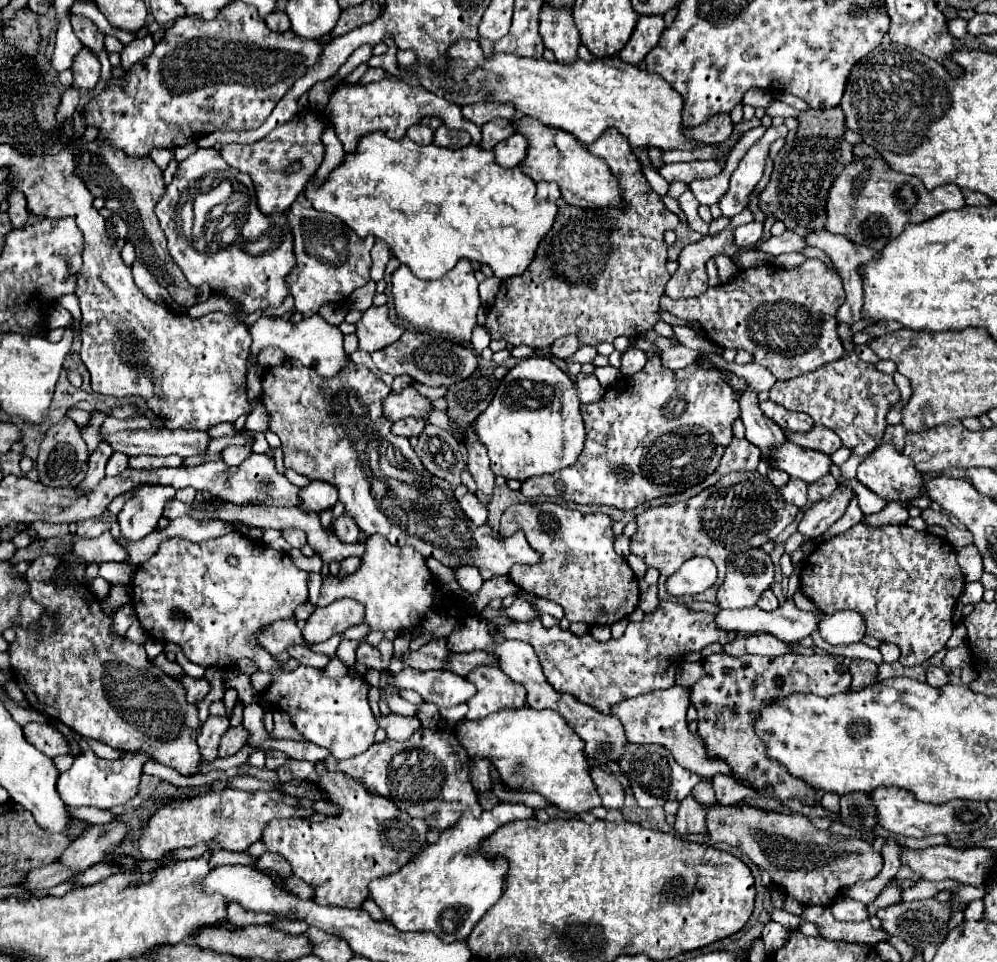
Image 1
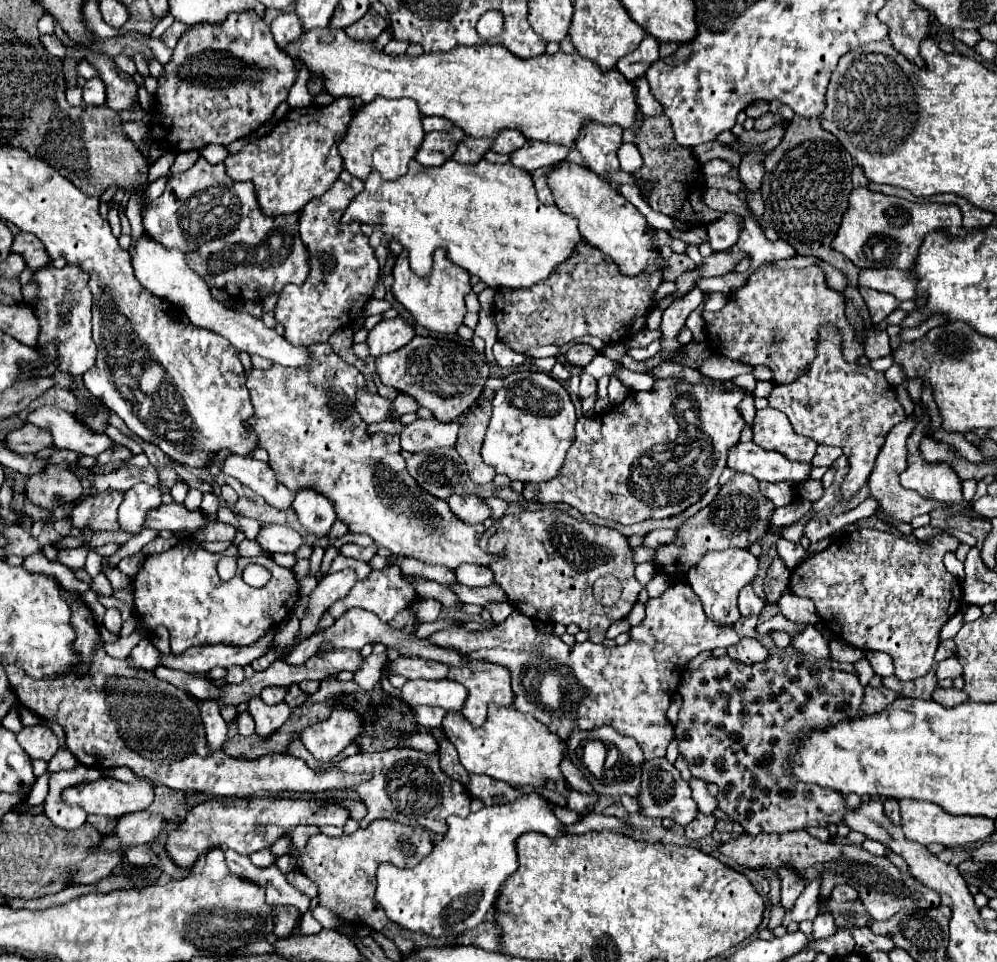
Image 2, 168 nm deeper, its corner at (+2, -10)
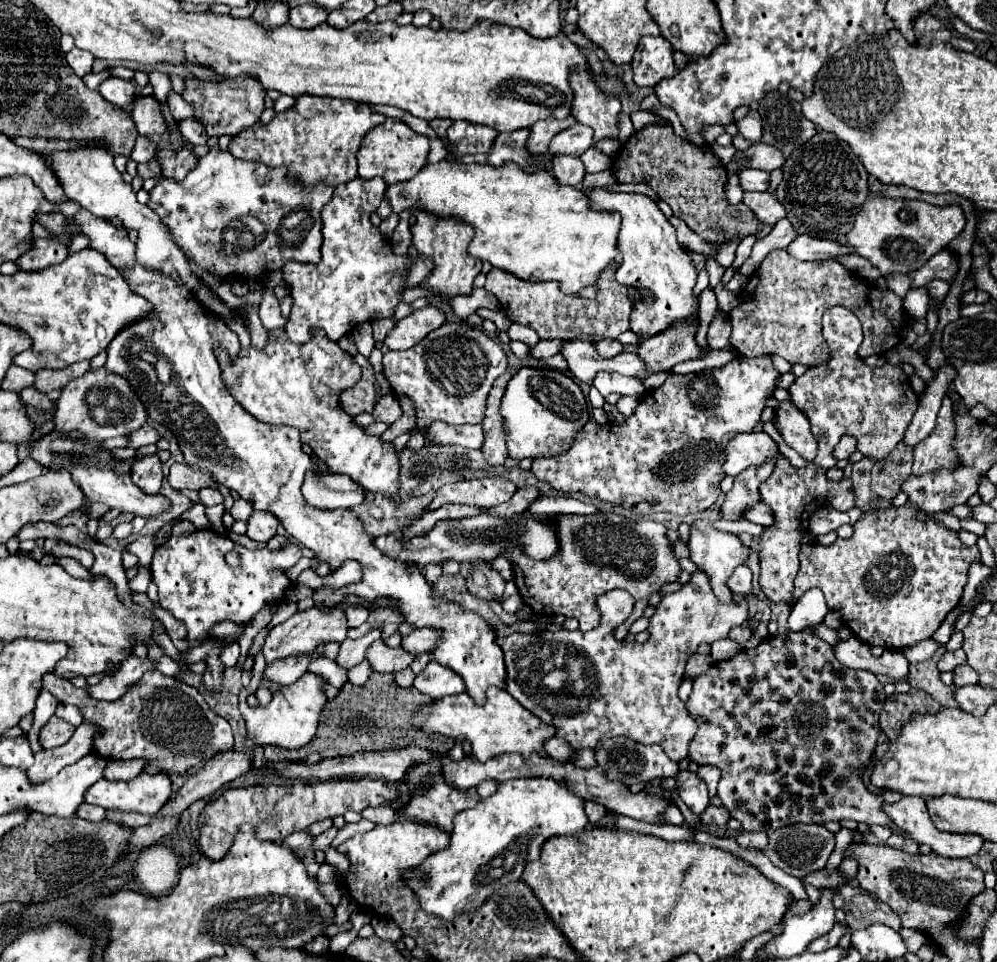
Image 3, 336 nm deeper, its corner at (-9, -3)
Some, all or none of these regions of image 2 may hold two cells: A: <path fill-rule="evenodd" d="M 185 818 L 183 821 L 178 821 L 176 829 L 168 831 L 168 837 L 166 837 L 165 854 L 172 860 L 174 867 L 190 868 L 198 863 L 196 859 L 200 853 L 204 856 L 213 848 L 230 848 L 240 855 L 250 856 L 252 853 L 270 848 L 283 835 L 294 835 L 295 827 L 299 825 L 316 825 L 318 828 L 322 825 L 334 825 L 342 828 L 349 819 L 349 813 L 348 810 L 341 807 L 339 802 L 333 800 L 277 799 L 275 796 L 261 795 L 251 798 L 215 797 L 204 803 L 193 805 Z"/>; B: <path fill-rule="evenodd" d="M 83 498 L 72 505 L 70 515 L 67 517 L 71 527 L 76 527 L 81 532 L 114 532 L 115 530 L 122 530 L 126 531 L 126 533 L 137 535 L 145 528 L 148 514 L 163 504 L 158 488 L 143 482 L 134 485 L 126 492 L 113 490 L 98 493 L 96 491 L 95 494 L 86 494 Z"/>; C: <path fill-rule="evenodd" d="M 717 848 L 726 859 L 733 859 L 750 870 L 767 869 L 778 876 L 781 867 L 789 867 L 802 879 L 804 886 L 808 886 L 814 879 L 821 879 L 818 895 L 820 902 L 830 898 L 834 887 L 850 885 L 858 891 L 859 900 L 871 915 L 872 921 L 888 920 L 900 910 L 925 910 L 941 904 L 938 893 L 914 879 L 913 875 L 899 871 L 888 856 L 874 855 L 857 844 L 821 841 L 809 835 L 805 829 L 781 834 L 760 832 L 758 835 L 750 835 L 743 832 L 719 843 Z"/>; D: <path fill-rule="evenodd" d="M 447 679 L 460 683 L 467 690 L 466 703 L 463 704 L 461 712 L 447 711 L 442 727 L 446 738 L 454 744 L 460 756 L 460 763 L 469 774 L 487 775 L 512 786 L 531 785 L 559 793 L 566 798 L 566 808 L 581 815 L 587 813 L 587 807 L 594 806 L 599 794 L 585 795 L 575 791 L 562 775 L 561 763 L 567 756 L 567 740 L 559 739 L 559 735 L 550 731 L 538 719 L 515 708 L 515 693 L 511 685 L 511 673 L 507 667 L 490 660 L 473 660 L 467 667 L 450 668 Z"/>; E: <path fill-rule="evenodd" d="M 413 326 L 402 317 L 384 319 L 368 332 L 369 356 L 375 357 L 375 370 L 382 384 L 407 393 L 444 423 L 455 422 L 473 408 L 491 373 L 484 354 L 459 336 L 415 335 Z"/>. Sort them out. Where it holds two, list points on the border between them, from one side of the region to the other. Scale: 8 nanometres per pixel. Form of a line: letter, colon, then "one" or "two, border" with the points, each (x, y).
A: one
B: two, border (124, 492), (123, 499), (116, 513), (119, 529)
C: one
D: two, border (513, 706), (492, 703), (487, 708), (484, 722), (479, 726), (473, 726), (461, 711)
E: two, border (415, 335), (399, 348), (375, 358)

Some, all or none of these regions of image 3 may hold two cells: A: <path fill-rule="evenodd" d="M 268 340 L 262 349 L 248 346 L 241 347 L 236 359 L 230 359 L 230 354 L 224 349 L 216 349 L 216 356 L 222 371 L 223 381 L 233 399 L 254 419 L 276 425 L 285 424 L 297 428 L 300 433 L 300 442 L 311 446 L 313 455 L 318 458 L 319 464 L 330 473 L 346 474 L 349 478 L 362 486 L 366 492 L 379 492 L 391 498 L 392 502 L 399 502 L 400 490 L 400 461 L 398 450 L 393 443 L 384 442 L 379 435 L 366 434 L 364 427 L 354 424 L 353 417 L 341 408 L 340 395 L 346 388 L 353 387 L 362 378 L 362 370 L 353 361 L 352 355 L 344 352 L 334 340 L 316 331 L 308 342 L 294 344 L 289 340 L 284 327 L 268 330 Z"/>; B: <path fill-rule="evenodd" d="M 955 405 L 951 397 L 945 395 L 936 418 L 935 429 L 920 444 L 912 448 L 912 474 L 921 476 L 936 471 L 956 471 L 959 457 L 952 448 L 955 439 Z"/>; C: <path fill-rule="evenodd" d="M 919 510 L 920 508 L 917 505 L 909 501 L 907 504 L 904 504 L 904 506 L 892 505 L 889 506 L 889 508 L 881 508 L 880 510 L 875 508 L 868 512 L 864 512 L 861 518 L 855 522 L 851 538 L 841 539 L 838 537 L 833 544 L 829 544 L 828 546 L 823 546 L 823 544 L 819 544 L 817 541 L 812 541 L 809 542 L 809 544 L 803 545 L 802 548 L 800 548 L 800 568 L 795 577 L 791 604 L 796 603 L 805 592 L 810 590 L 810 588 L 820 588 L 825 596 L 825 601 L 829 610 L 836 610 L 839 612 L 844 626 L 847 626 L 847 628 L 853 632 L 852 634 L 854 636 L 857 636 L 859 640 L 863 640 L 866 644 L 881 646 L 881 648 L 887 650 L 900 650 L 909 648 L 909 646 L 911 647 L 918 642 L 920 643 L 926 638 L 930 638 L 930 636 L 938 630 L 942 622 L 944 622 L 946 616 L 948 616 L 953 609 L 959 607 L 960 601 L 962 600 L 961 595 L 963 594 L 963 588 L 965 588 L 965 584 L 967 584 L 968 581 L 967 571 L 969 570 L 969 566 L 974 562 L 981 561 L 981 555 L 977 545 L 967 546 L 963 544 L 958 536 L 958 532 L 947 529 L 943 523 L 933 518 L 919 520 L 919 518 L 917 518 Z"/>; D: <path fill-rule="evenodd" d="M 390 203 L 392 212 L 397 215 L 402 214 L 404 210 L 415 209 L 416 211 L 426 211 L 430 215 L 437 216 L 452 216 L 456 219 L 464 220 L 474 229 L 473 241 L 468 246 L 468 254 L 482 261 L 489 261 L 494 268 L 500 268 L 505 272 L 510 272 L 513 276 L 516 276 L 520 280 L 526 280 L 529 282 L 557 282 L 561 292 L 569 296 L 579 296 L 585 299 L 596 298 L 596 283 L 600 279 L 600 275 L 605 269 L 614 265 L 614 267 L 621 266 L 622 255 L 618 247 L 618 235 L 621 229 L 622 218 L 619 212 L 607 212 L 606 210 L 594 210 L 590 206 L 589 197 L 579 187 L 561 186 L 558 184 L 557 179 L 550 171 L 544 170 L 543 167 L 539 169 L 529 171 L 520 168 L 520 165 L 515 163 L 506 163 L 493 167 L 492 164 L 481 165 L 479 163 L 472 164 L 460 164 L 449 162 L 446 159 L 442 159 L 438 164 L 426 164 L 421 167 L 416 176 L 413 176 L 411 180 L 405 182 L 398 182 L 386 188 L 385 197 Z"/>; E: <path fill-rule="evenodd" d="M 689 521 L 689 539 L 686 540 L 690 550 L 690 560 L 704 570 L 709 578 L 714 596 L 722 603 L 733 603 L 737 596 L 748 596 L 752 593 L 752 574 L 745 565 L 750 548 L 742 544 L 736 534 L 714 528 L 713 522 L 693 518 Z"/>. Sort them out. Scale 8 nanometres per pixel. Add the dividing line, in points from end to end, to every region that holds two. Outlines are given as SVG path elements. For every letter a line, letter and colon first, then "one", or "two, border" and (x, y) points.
A: one
B: one
C: one
D: one
E: two, border (744, 563), (735, 567), (727, 578), (727, 587), (736, 596)

